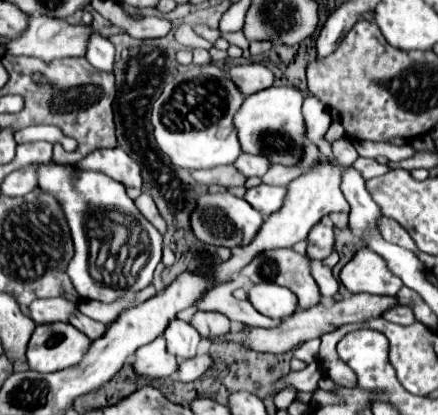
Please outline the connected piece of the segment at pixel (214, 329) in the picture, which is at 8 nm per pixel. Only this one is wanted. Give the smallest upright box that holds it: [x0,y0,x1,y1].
[191,311,229,337]

